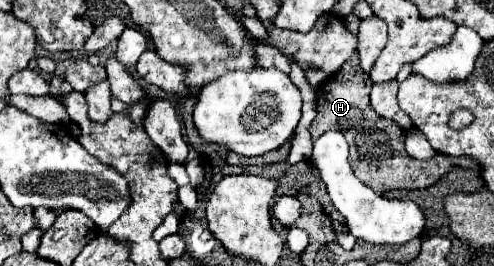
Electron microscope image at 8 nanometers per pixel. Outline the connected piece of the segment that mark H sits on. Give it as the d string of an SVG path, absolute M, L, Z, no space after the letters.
M350 57L338 77L318 87L318 115L310 125L312 139L318 139L326 131L340 131L350 145L350 165L356 177L376 193L390 189L426 189L434 185L452 167L476 169L478 163L472 157L448 157L436 153L426 161L412 159L404 151L404 131L390 119L380 117L368 105L372 79L358 65L358 57Z

